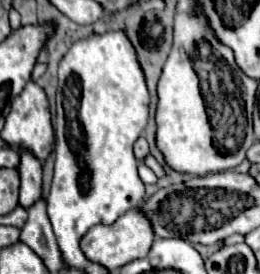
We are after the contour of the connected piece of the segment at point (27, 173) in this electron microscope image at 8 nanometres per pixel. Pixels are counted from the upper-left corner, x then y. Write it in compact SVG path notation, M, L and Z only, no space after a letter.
M27 150L19 152L21 154L21 166L19 166L19 176L21 176L21 198L19 206L31 208L39 196L43 196L43 174L41 174L41 162Z

